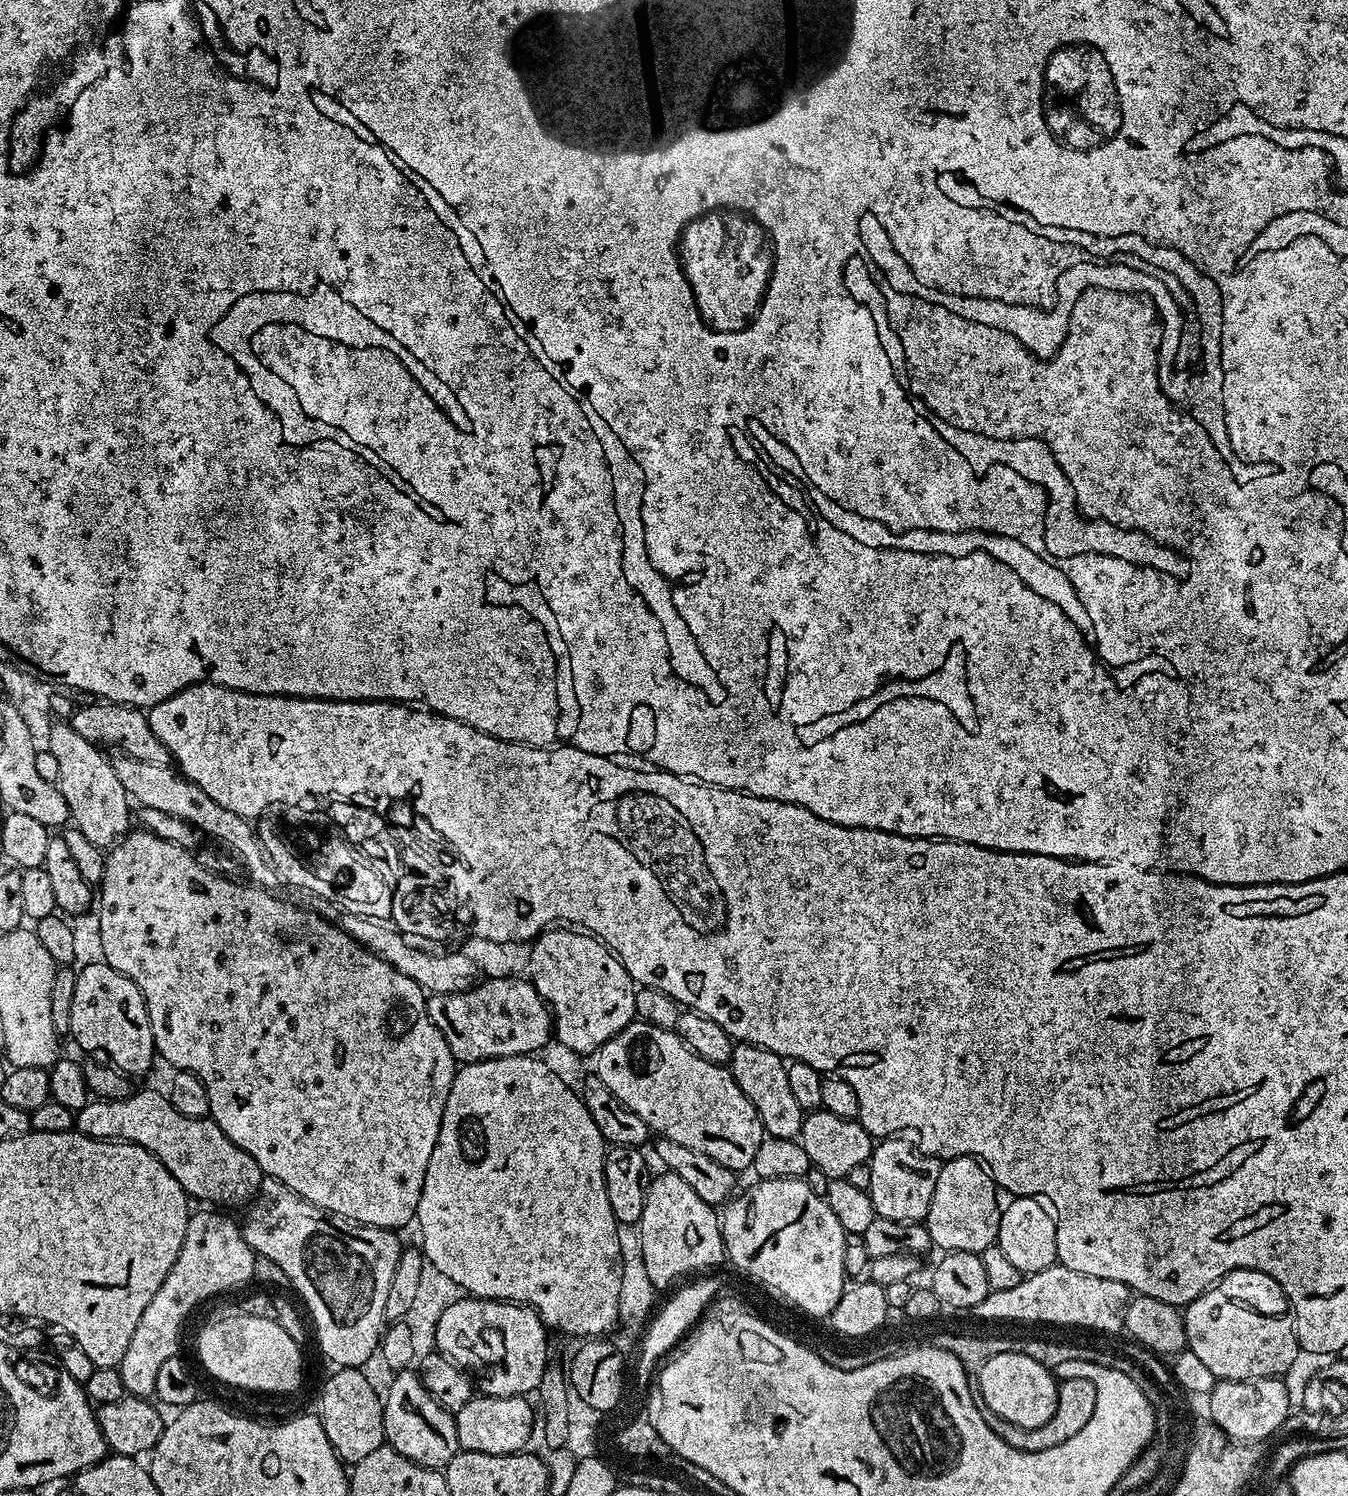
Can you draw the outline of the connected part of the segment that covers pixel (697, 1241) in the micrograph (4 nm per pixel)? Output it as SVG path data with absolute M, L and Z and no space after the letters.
M667 1170L661 1173L647 1183L643 1212L639 1220L646 1271L658 1290L668 1287L671 1289L677 1283L675 1280L687 1272L696 1274L700 1272L699 1268L712 1270L726 1256L720 1216L715 1207L704 1202L676 1173Z

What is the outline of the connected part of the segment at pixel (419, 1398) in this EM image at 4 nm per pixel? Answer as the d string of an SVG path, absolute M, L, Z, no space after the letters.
M397 1371L392 1378L388 1396L386 1392L383 1397L384 1439L387 1447L424 1468L447 1469L449 1462L461 1451L455 1415L427 1392L415 1371Z

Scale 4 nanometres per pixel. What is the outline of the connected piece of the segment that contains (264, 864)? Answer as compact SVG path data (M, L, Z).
M123 754L111 757L111 764L122 789L129 801L135 802L140 808L150 810L163 810L165 814L174 814L174 818L182 818L193 829L205 832L216 840L221 840L242 863L248 867L247 879L253 885L275 889L278 877L274 866L268 861L268 856L260 844L260 837L253 821L242 814L234 814L234 810L226 810L226 806L218 806L202 786L198 786L193 780L187 780L184 773L173 767L172 764L159 764L158 762L142 762L138 758L130 758Z

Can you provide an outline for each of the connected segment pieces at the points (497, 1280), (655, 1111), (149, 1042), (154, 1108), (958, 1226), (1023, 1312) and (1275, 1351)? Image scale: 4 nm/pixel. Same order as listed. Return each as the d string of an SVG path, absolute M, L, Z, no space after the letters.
M536 1054L526 1056L499 1056L493 1060L479 1060L473 1064L466 1064L456 1069L456 1077L450 1086L450 1094L446 1098L446 1110L442 1114L442 1126L438 1130L438 1142L434 1142L434 1154L430 1154L430 1166L426 1166L426 1182L422 1182L422 1198L418 1202L418 1210L416 1211L415 1223L420 1224L420 1240L425 1261L429 1265L432 1264L445 1276L448 1280L453 1280L460 1288L465 1288L467 1295L472 1298L482 1300L507 1300L510 1304L526 1304L529 1308L535 1308L536 1313L540 1315L540 1321L545 1328L560 1332L565 1332L568 1336L580 1336L579 1338L600 1338L608 1331L615 1329L618 1324L618 1298L622 1283L623 1260L619 1254L617 1220L611 1212L610 1201L607 1198L606 1182L604 1181L604 1159L606 1153L606 1145L602 1134L598 1134L598 1126L594 1126L594 1118L590 1118L590 1110L586 1110L581 1093L572 1089L573 1085L565 1079L559 1072L548 1064L540 1061L541 1057Z
M635 1019L595 1053L594 1075L614 1090L657 1137L665 1136L690 1150L700 1151L735 1174L751 1169L754 1154L766 1138L758 1110L742 1094L723 1064L706 1062L671 1028Z
M106 963L86 965L76 973L74 1000L70 1002L70 1036L88 1052L105 1052L107 1059L129 1077L137 1078L157 1055L146 1002L138 986Z
M152 1088L133 1091L132 1095L121 1100L89 1099L82 1110L74 1116L75 1131L95 1140L118 1140L137 1144L156 1155L178 1178L178 1186L189 1197L209 1200L209 1205L240 1204L244 1206L256 1195L262 1179L258 1162L246 1154L208 1116L186 1118L170 1106L163 1091L155 1092Z
M956 1156L943 1161L926 1221L933 1245L944 1252L979 1254L986 1250L986 1246L995 1244L1002 1211L1001 1201L996 1201L996 1195L996 1181L975 1156Z
M1059 1262L1046 1270L1025 1275L1007 1295L1012 1300L1012 1316L1028 1324L1069 1324L1072 1328L1093 1328L1096 1332L1116 1332L1124 1328L1124 1310L1130 1290L1110 1278L1078 1274Z
M1220 1287L1209 1288L1183 1309L1184 1329L1188 1339L1186 1348L1195 1354L1217 1380L1257 1380L1263 1376L1283 1377L1290 1369L1295 1355L1301 1350L1296 1337L1296 1325L1291 1315L1263 1316L1244 1304L1222 1294Z

